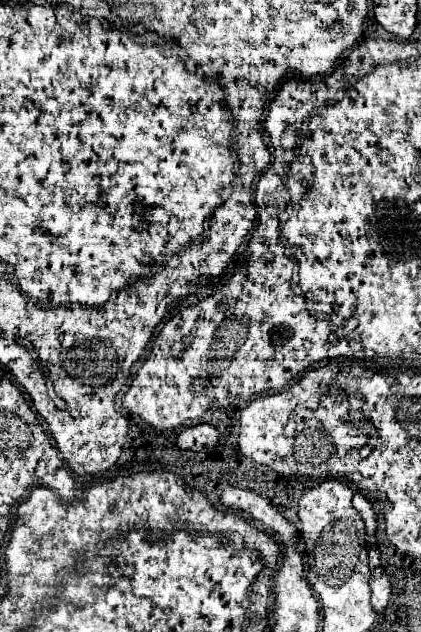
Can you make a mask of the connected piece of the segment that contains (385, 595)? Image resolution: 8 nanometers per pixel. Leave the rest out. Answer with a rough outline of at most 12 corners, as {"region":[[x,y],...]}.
{"region":[[374,574],[372,604],[382,612],[390,600],[388,574]]}

